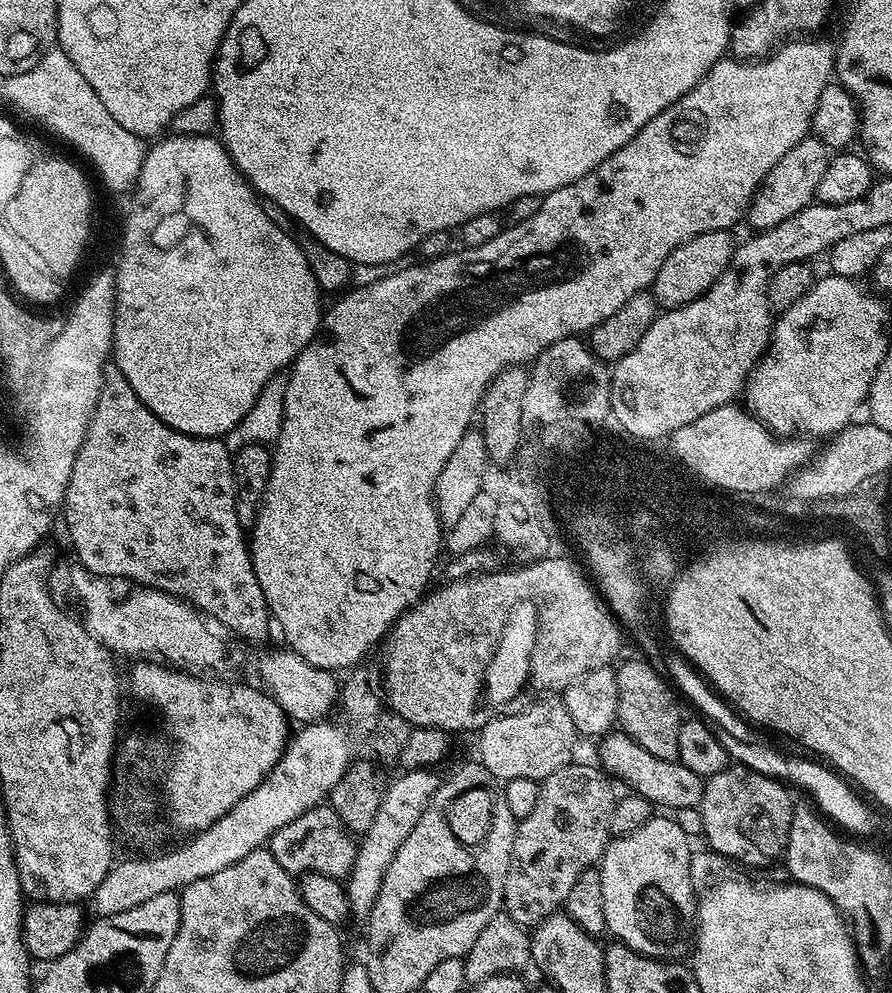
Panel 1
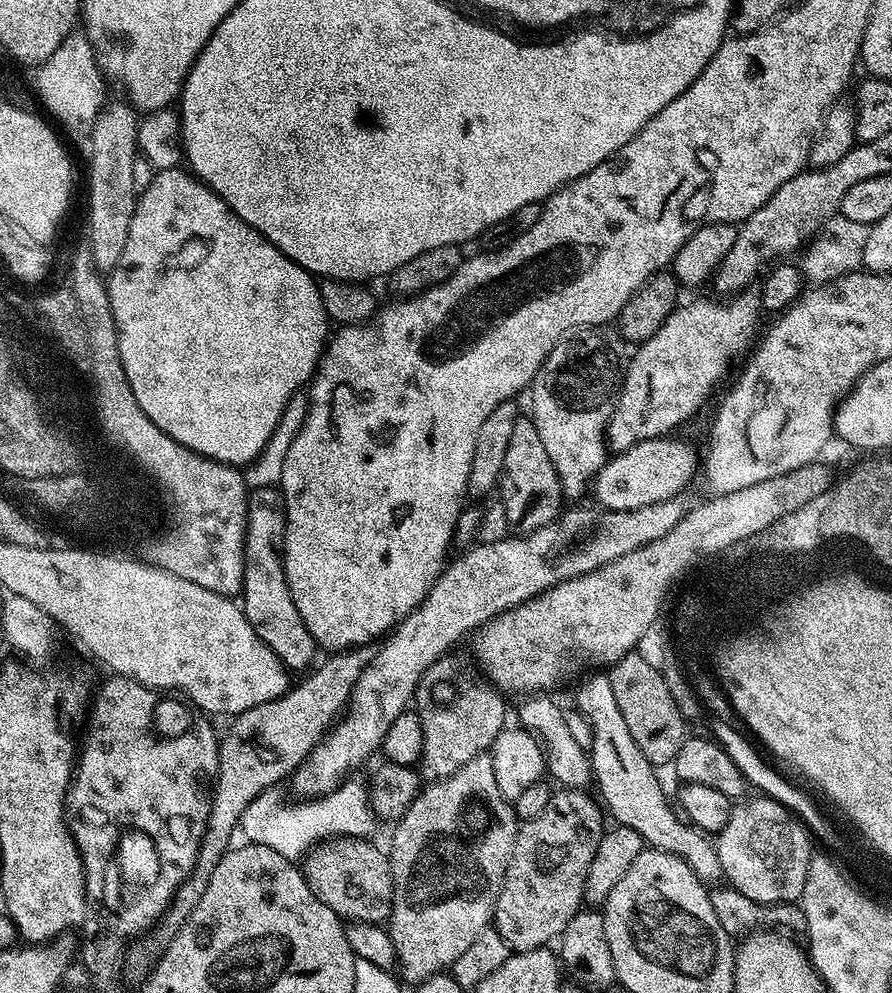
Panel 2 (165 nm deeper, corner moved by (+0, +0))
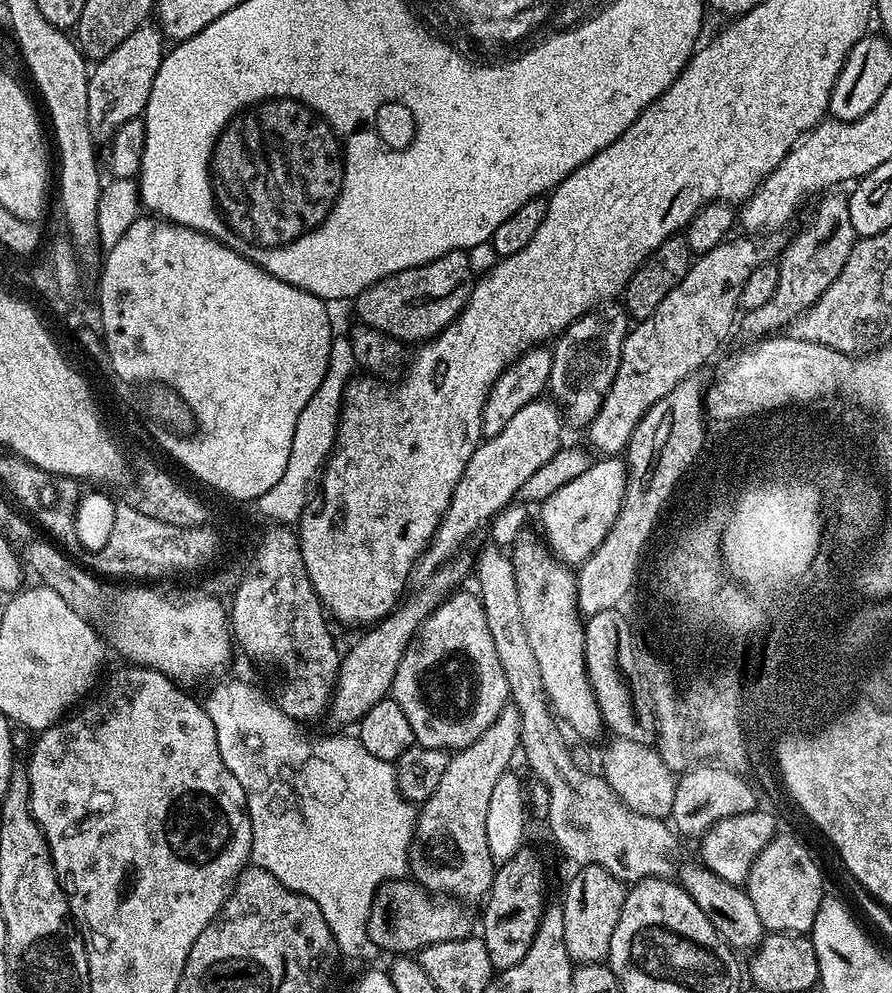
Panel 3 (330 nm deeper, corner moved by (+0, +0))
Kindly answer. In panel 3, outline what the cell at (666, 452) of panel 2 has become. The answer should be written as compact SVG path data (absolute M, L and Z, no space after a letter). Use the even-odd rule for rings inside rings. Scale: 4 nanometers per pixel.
M600 458L593 462L585 472L578 474L574 482L566 482L562 490L554 490L554 494L550 494L539 505L540 524L544 527L542 536L548 545L548 551L557 560L569 566L579 566L586 558L590 558L590 554L594 554L594 550L598 550L598 546L606 538L610 526L614 526L614 518L618 518L618 510L624 501L627 481L628 469L623 459Z

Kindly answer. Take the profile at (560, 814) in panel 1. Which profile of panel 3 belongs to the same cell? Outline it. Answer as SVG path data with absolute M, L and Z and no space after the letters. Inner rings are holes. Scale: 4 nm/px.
M521 848L518 854L514 854L514 858L497 867L496 877L492 879L492 890L486 900L488 905L484 908L482 939L496 972L505 972L510 970L510 966L518 966L518 962L526 958L534 942L534 934L540 928L546 903L544 872L540 869L539 858L530 848Z

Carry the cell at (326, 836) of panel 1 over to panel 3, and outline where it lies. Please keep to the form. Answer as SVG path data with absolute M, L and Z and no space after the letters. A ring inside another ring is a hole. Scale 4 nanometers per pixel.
M408 878L388 880L376 892L368 919L368 938L377 949L391 954L416 954L421 948L473 935L467 903L447 894L432 895Z

